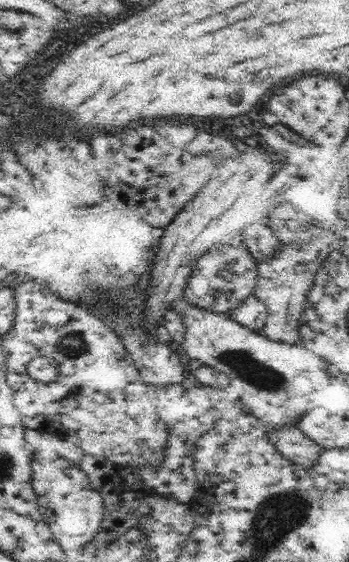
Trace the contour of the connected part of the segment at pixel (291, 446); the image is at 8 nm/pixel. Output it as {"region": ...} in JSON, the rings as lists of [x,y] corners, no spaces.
{"region":[[[297,425],[269,429],[268,435],[276,450],[291,462],[309,469],[314,466],[323,447],[309,439]]]}

